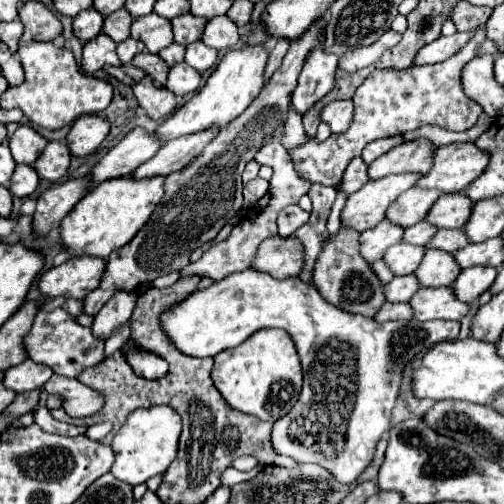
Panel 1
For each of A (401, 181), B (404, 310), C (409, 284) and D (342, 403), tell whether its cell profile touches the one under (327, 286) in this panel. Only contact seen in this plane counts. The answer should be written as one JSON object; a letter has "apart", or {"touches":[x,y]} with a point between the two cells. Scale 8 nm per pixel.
{"A":{"touches":[351,228]},"B":{"touches":[379,309]},"C":{"touches":[384,294]},"D":{"touches":[338,306]}}

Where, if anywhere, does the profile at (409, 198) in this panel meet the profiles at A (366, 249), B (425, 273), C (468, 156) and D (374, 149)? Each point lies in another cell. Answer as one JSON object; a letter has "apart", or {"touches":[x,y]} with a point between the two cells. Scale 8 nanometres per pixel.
{"A":{"touches":[394,224]},"B":"apart","C":{"touches":[429,188]},"D":"apart"}

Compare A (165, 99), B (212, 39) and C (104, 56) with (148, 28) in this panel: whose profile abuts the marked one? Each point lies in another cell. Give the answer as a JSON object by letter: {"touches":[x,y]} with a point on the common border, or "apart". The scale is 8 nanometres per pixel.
{"A":"apart","B":"apart","C":"apart"}

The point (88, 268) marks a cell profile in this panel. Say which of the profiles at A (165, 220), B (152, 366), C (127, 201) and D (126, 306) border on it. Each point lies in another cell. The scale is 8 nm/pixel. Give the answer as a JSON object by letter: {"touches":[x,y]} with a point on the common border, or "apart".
{"A":{"touches":[99,280]},"B":"apart","C":{"touches":[89,256]},"D":"apart"}

